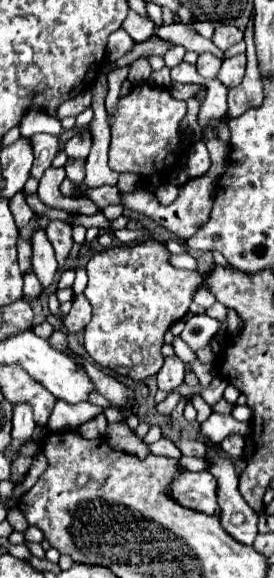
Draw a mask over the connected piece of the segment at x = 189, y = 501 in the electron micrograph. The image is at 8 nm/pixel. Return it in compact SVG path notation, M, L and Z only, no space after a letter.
M208 470L204 472L182 472L166 488L168 496L184 508L198 510L204 514L218 514L216 502L216 480Z

